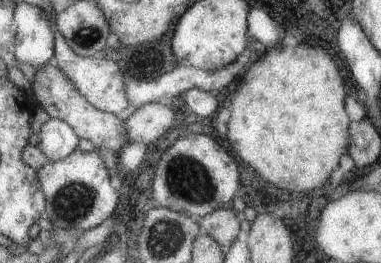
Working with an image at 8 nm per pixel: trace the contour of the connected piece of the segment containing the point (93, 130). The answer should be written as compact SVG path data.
M46 64L42 68L36 69L34 80L32 80L32 94L36 105L42 107L48 113L48 116L54 119L60 119L69 124L79 136L90 140L96 147L96 150L110 150L115 152L116 156L120 154L120 150L130 142L128 134L126 134L126 121L122 121L115 114L107 113L94 108L76 90L76 86L66 78L66 74L52 64Z

